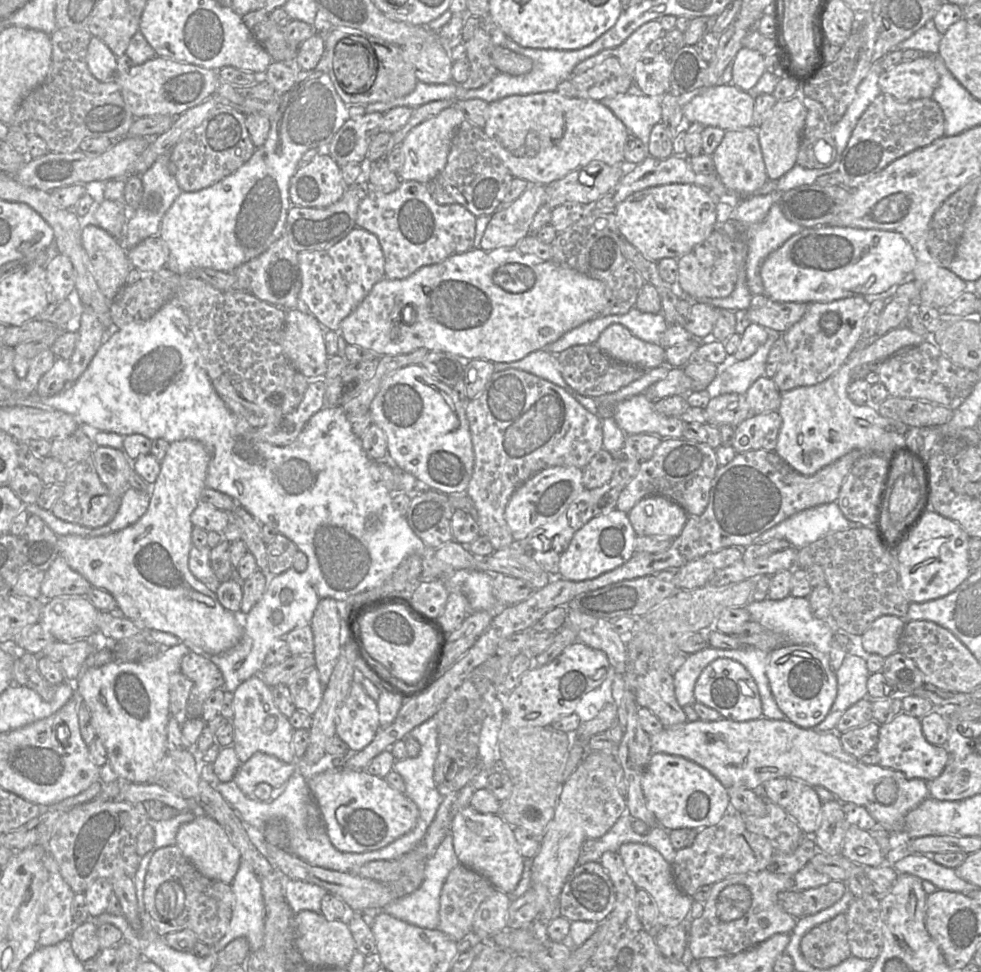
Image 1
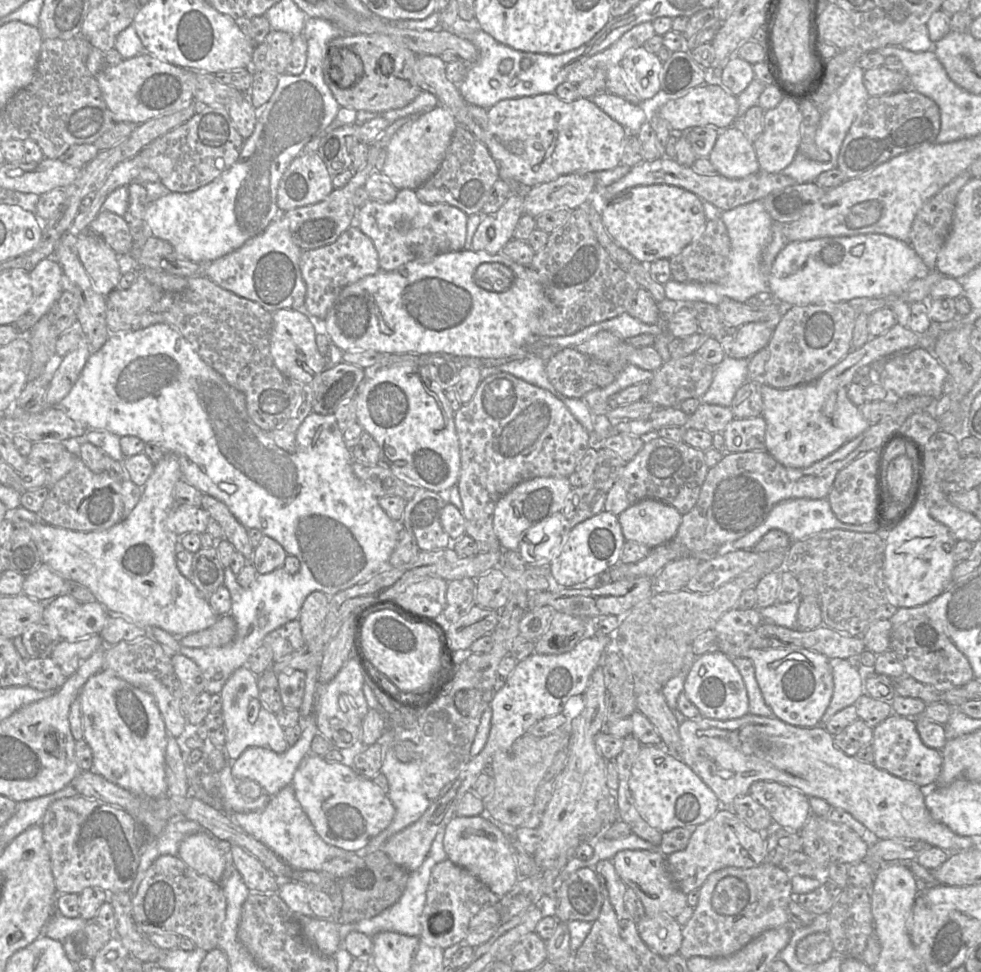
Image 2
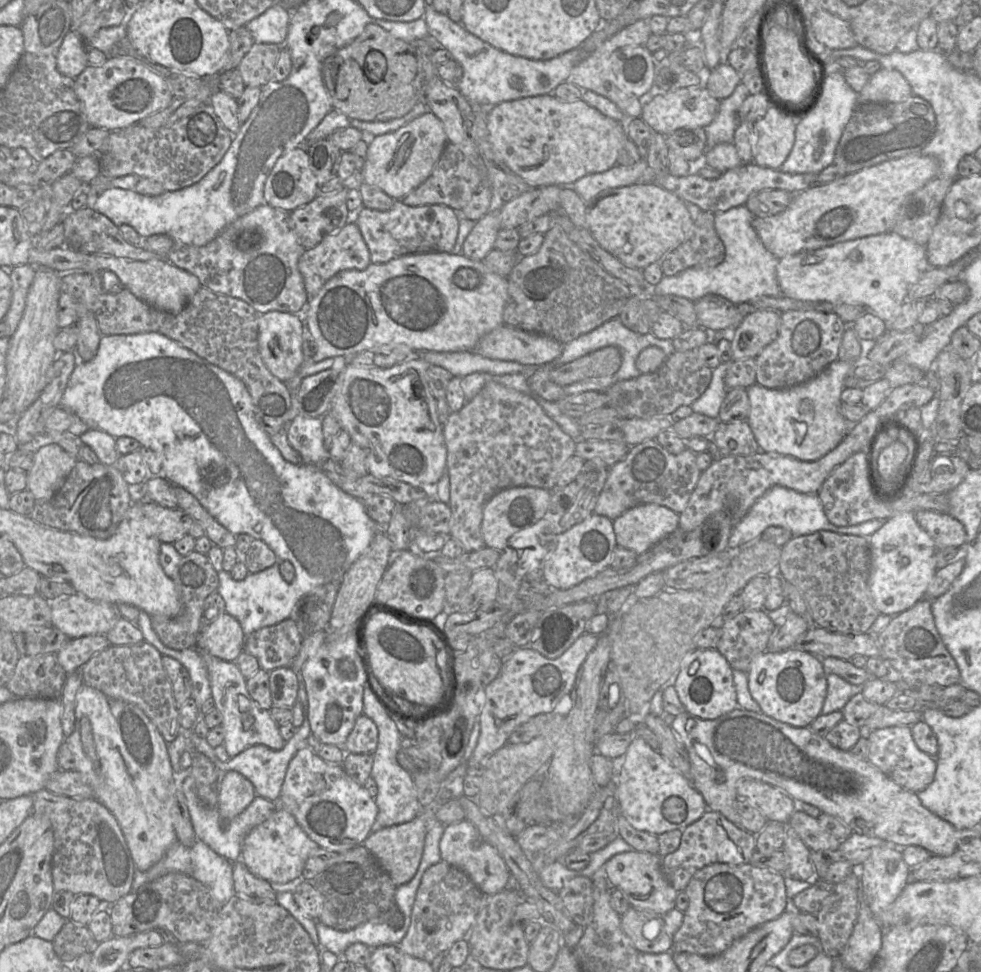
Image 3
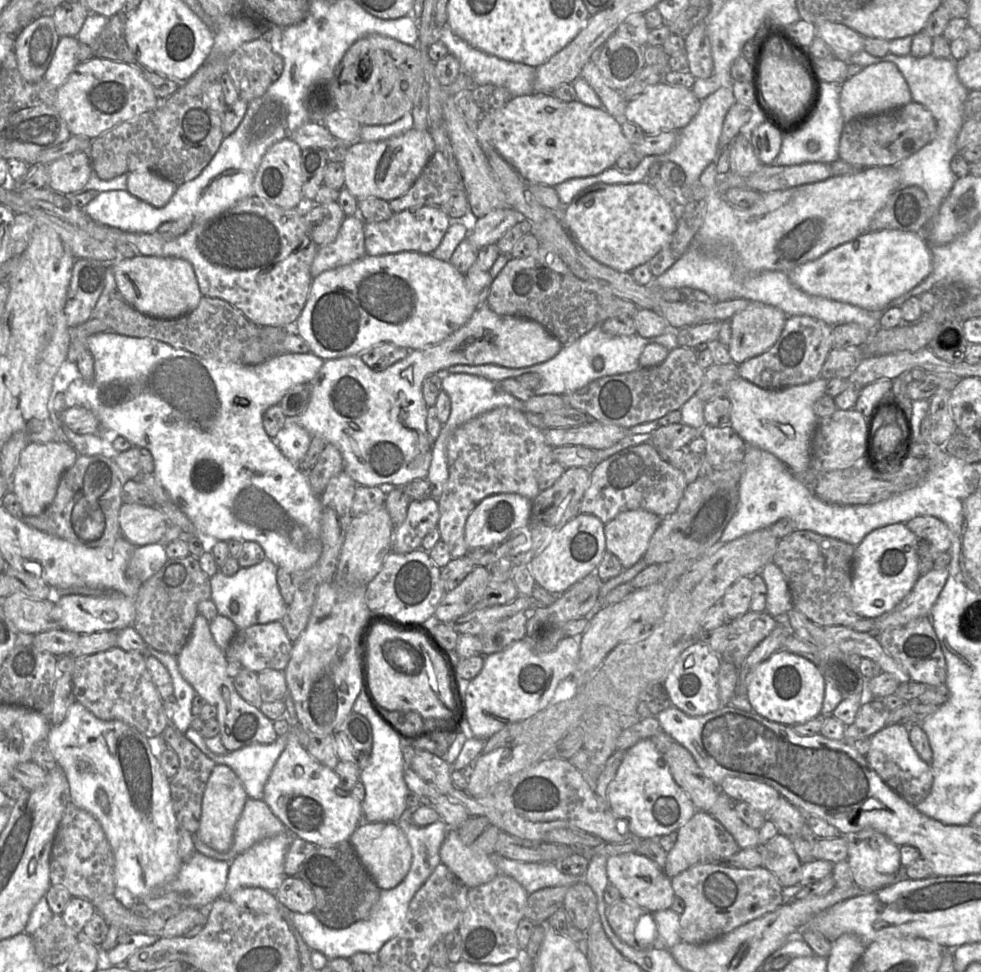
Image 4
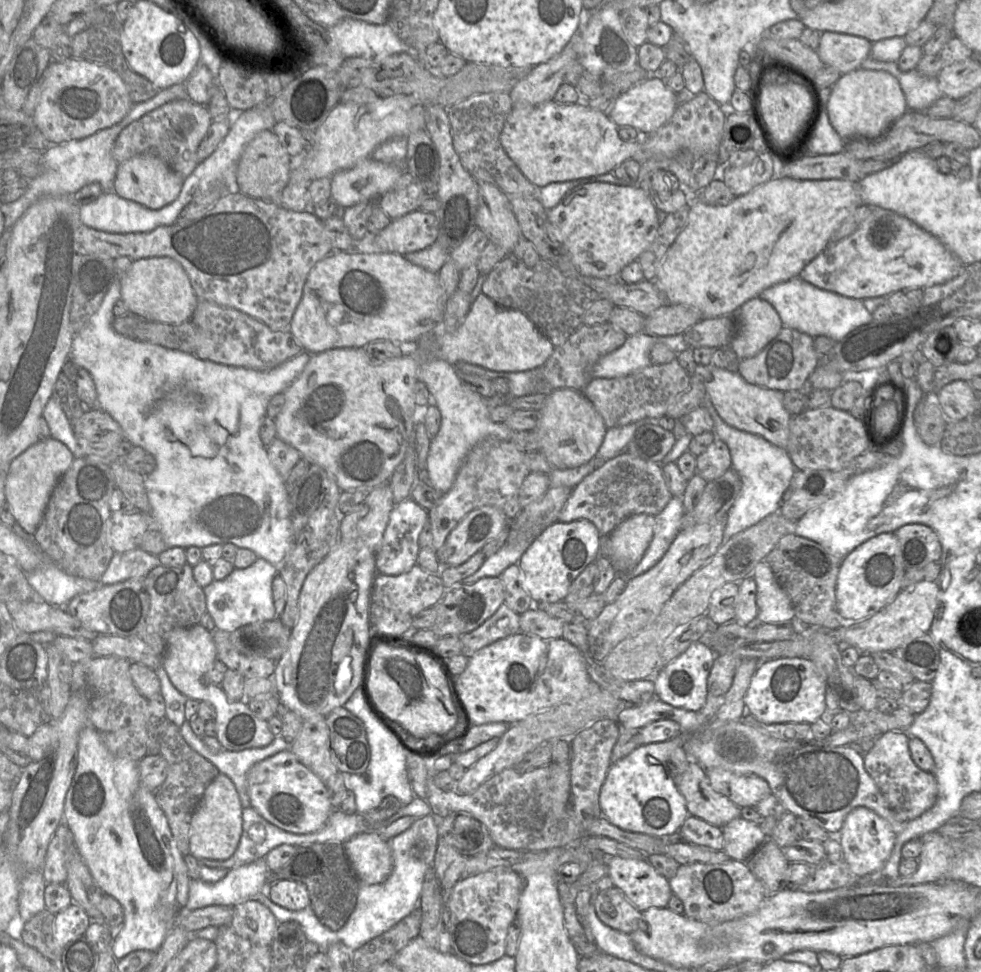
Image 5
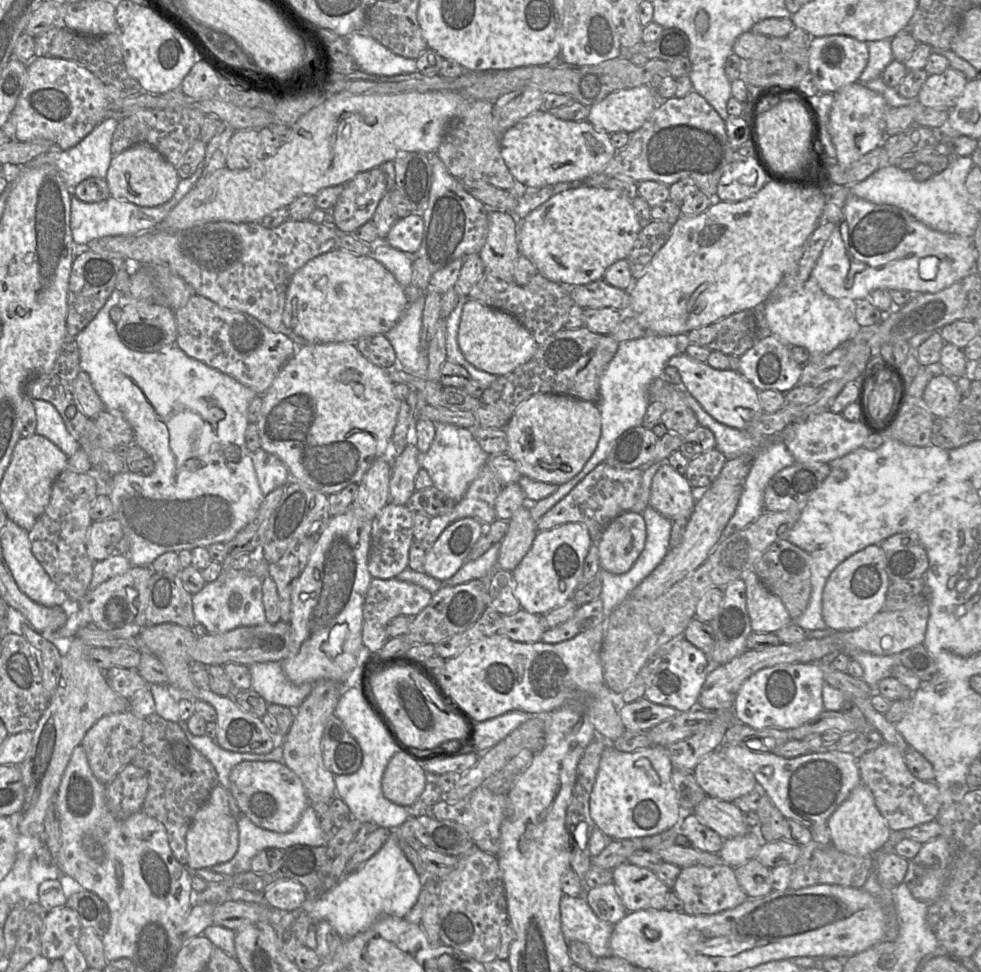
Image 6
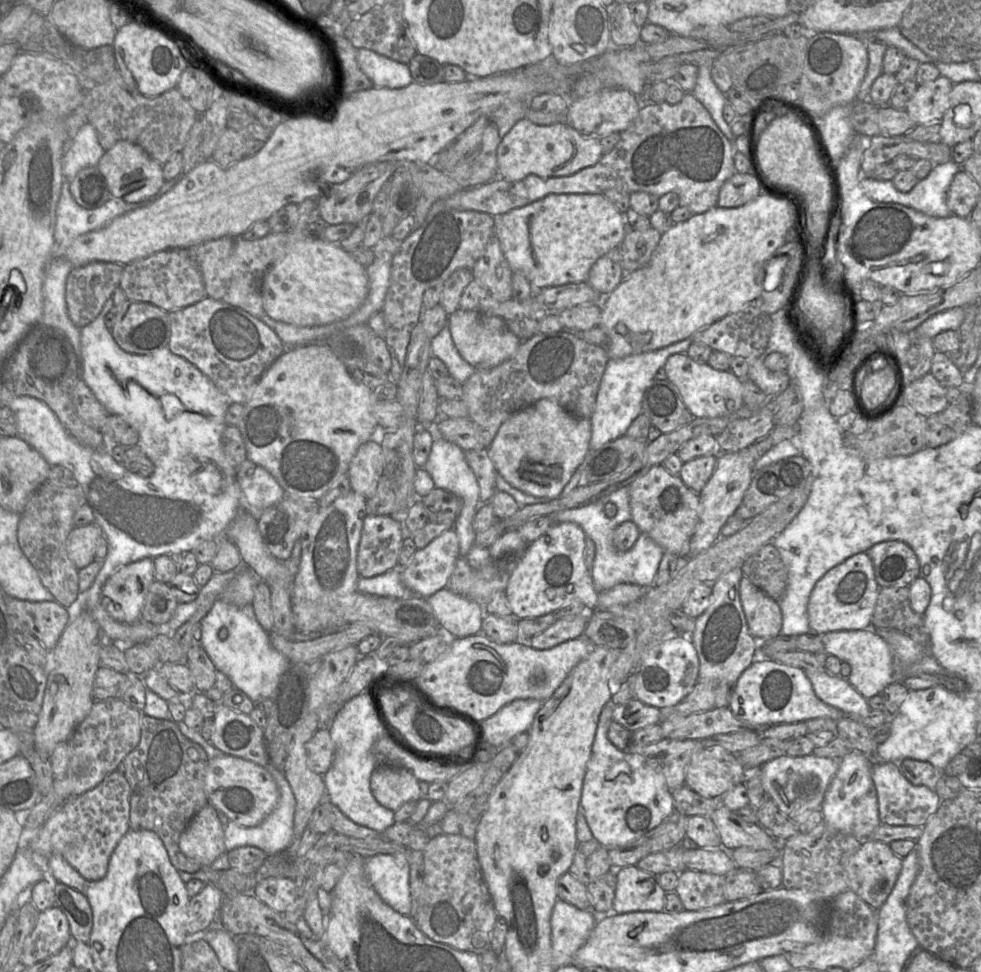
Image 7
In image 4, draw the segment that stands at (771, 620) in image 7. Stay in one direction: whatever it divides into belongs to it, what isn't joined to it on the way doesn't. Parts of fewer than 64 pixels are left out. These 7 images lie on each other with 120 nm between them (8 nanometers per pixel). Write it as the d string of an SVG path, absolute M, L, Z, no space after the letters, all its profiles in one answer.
M773 562L768 563L760 572L767 586L765 611L771 616L788 613L792 608L792 596L781 569Z

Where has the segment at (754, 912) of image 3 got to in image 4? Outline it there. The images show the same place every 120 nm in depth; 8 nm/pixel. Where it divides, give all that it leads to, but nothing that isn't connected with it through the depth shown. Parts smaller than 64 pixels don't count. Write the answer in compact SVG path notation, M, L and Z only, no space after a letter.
M698 863L693 865L686 870L680 872L675 877L671 878L671 884L675 896L681 898L685 903L685 909L682 914L680 914L680 940L689 944L705 944L714 941L723 935L733 931L734 929L742 926L754 919L757 919L769 912L776 910L779 906L783 904L782 897L782 886L779 883L775 875L764 867L756 868L736 868L725 863Z

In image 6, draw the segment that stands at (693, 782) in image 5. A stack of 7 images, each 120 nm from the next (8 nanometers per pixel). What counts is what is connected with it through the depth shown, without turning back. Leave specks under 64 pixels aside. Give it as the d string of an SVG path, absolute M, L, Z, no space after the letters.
M706 795L692 813L723 840L743 836L751 830L744 821L743 812L733 802Z

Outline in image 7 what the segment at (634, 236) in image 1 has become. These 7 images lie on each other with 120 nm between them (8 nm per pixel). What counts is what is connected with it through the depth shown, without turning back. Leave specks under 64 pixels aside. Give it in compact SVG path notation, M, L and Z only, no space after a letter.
M550 194L524 207L496 217L494 235L499 239L501 249L512 271L524 274L536 291L553 286L587 281L592 265L607 252L619 247L626 236L626 232L624 215L603 194Z

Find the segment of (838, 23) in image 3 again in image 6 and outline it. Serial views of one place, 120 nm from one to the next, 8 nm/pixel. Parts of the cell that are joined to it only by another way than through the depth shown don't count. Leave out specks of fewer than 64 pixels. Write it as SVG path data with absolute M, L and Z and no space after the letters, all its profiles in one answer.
M845 35L814 37L808 49L809 72L820 93L836 93L859 80L869 60L868 44Z

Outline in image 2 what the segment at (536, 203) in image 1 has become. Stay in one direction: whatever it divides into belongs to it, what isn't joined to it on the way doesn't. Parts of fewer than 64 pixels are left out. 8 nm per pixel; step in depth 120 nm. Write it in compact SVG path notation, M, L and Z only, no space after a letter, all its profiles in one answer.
M524 190L513 192L497 212L482 216L472 238L472 250L496 254L513 239L517 223L524 215Z

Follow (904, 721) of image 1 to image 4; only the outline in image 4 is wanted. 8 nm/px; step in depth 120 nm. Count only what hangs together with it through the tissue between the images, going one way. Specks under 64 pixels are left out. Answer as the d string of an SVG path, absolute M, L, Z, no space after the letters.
M887 725L871 736L865 758L883 782L909 804L917 806L929 795L933 784L933 771L931 765L923 761L913 748L908 725Z

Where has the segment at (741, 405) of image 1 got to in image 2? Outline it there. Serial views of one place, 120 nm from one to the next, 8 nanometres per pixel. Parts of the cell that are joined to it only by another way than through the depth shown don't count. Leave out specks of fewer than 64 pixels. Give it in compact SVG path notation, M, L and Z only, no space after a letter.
M701 403L689 416L684 428L704 430L714 434L722 432L734 418L730 407Z

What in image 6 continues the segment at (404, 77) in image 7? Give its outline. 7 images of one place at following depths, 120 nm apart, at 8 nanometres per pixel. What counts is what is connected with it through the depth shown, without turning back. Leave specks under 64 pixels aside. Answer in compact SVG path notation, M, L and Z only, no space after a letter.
M358 32L346 37L351 56L359 70L377 76L395 76L417 71L416 59L399 56L374 38Z

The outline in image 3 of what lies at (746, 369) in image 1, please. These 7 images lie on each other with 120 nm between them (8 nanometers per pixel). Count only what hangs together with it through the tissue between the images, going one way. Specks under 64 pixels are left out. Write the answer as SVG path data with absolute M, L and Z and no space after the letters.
M721 362L713 369L712 378L705 392L690 406L694 413L700 413L711 418L718 418L720 406L728 392L725 376L730 362Z

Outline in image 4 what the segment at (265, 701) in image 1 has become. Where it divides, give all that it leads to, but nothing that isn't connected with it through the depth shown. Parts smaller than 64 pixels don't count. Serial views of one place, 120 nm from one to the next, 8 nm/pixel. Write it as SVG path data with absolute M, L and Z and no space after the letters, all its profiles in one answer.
M198 614L188 641L176 656L182 677L194 688L196 693L217 710L222 744L228 752L250 744L269 744L274 742L276 733L273 721L258 708L245 701L236 691L233 679L227 673L228 658L219 648L210 631L210 622Z

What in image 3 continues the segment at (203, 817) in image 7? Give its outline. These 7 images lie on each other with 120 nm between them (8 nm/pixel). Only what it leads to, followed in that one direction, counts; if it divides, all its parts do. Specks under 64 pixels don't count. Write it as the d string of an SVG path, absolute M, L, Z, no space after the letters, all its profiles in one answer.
M228 771L219 783L218 810L225 820L242 813L257 796L253 784L242 774Z

